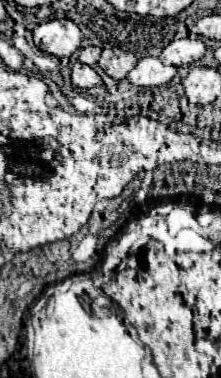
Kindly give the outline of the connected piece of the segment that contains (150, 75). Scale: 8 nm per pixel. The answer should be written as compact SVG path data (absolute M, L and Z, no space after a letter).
M158 56L140 58L138 64L130 70L128 80L136 86L162 86L168 84L176 74L174 66L166 66Z

